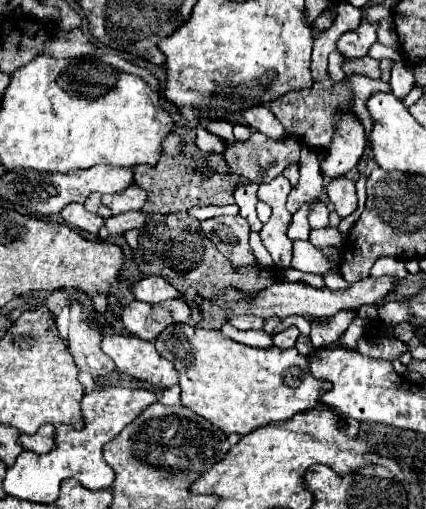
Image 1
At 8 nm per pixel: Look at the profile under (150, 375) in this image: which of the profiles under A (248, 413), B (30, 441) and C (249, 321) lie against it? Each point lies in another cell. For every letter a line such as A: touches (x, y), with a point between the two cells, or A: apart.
A: touches (169, 360)
B: apart
C: apart

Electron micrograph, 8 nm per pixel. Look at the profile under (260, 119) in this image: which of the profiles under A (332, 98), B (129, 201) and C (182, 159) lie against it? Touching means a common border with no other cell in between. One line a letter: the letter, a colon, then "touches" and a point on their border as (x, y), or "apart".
A: touches (278, 120)
B: apart
C: apart

